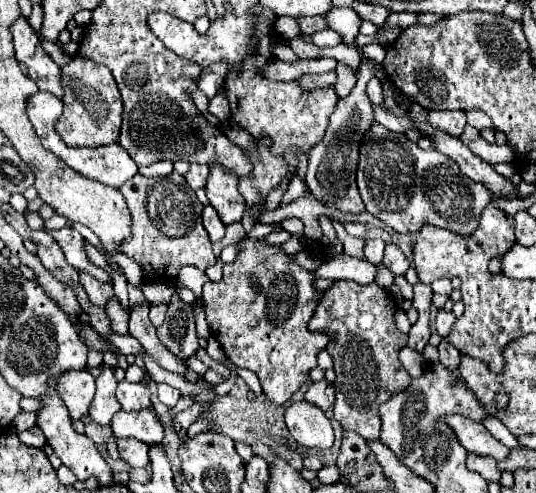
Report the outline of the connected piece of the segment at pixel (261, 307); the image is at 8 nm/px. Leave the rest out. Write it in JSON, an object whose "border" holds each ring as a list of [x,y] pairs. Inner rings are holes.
{"border":[[[246,239],[238,245],[240,255],[234,263],[224,265],[222,281],[204,283],[206,321],[228,359],[254,371],[266,397],[282,405],[308,379],[308,371],[316,367],[316,355],[330,341],[328,335],[312,333],[306,327],[322,291],[314,291],[314,275],[294,265],[280,245],[268,245],[262,239]]]}

